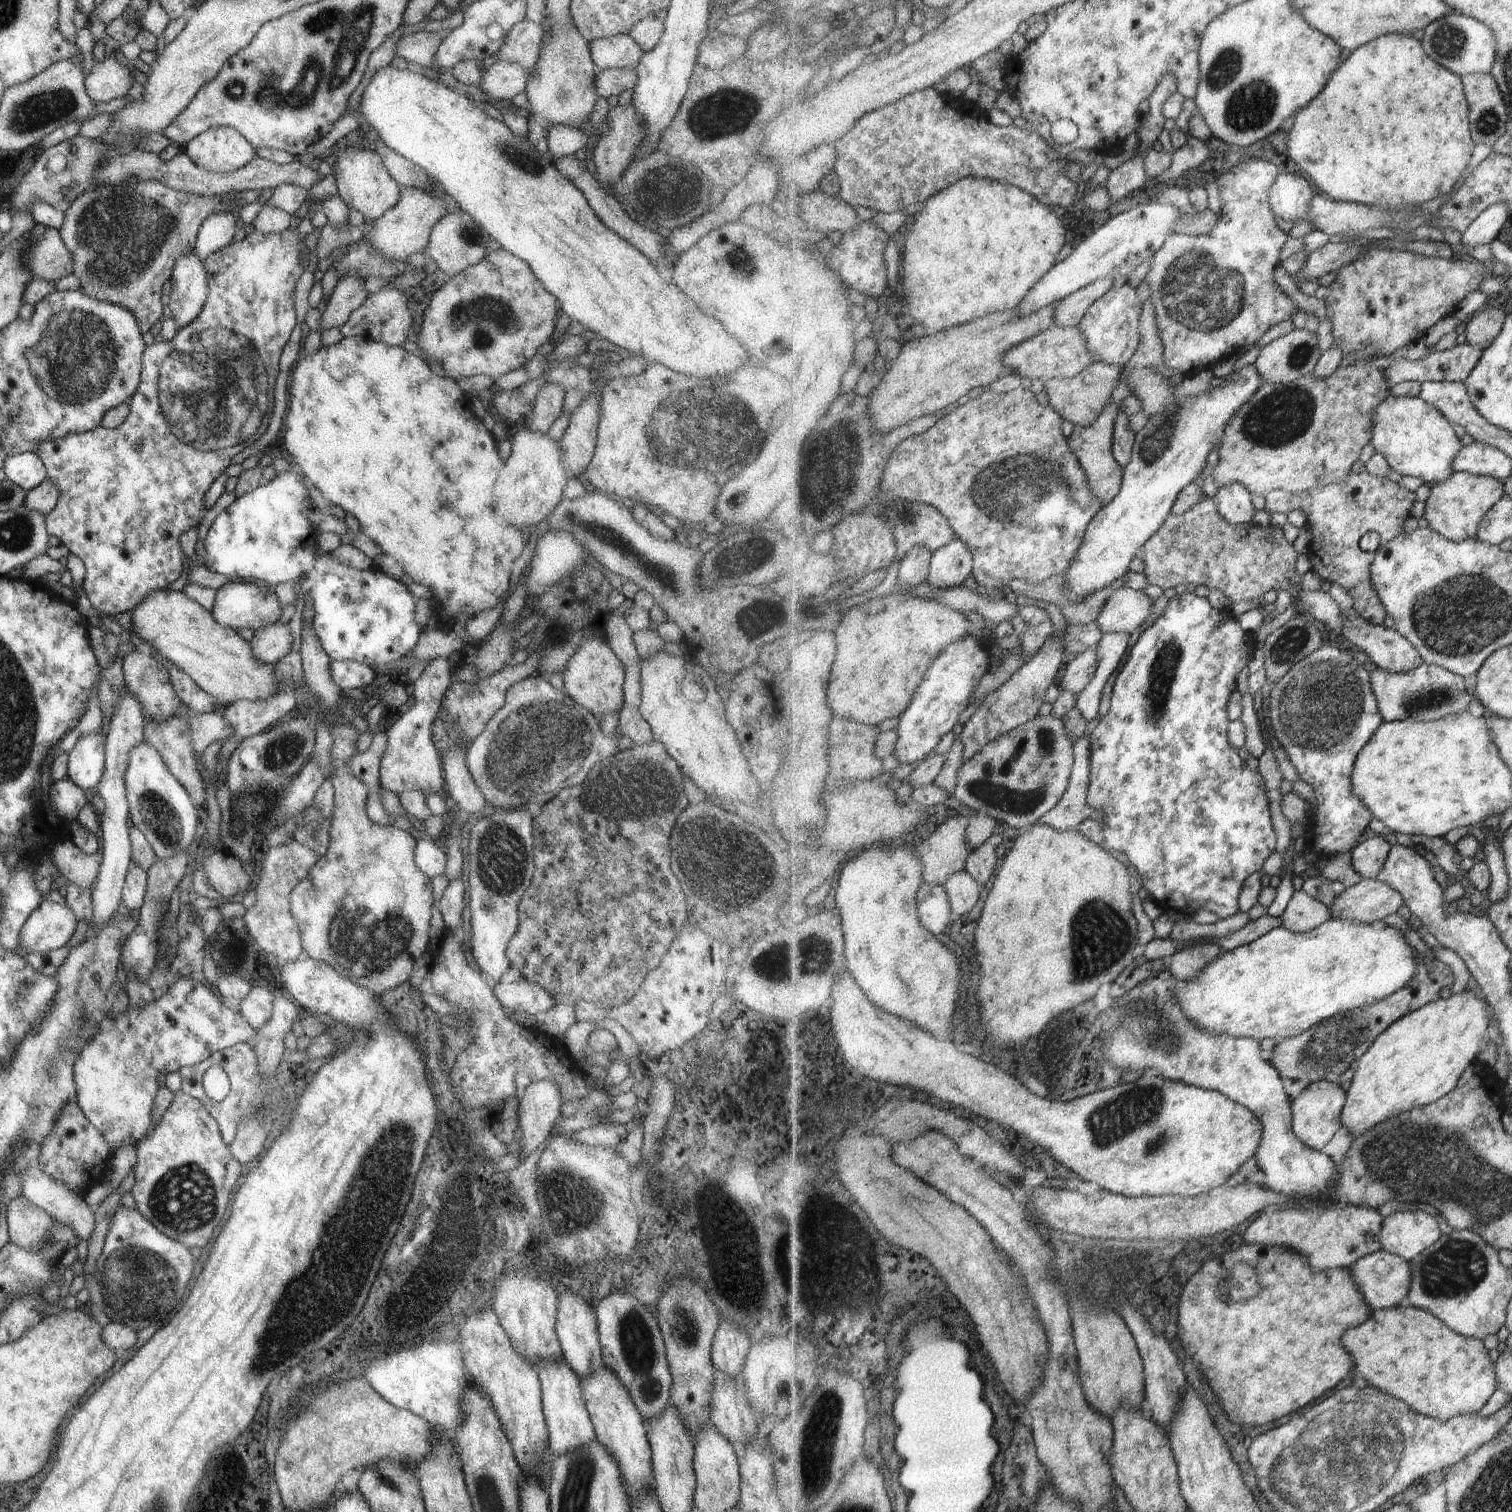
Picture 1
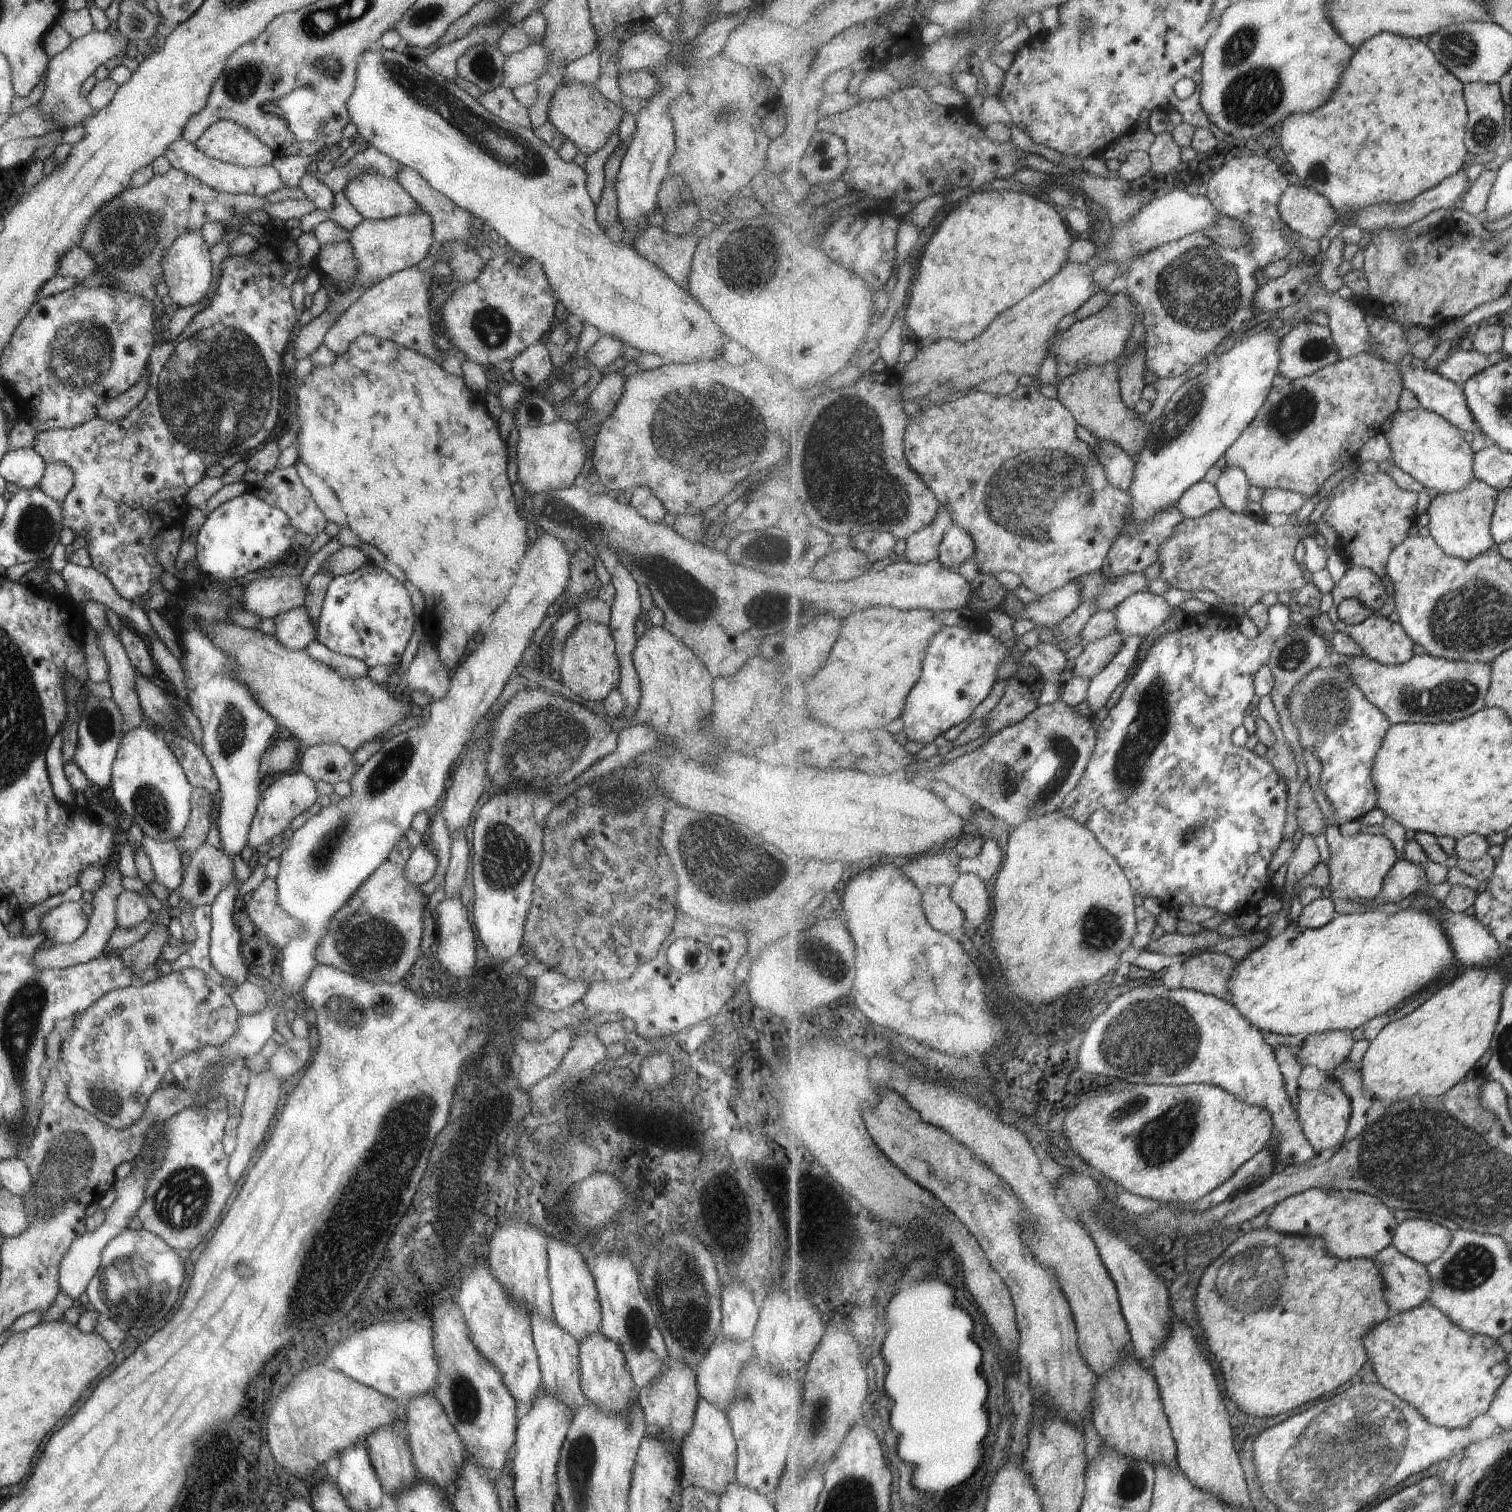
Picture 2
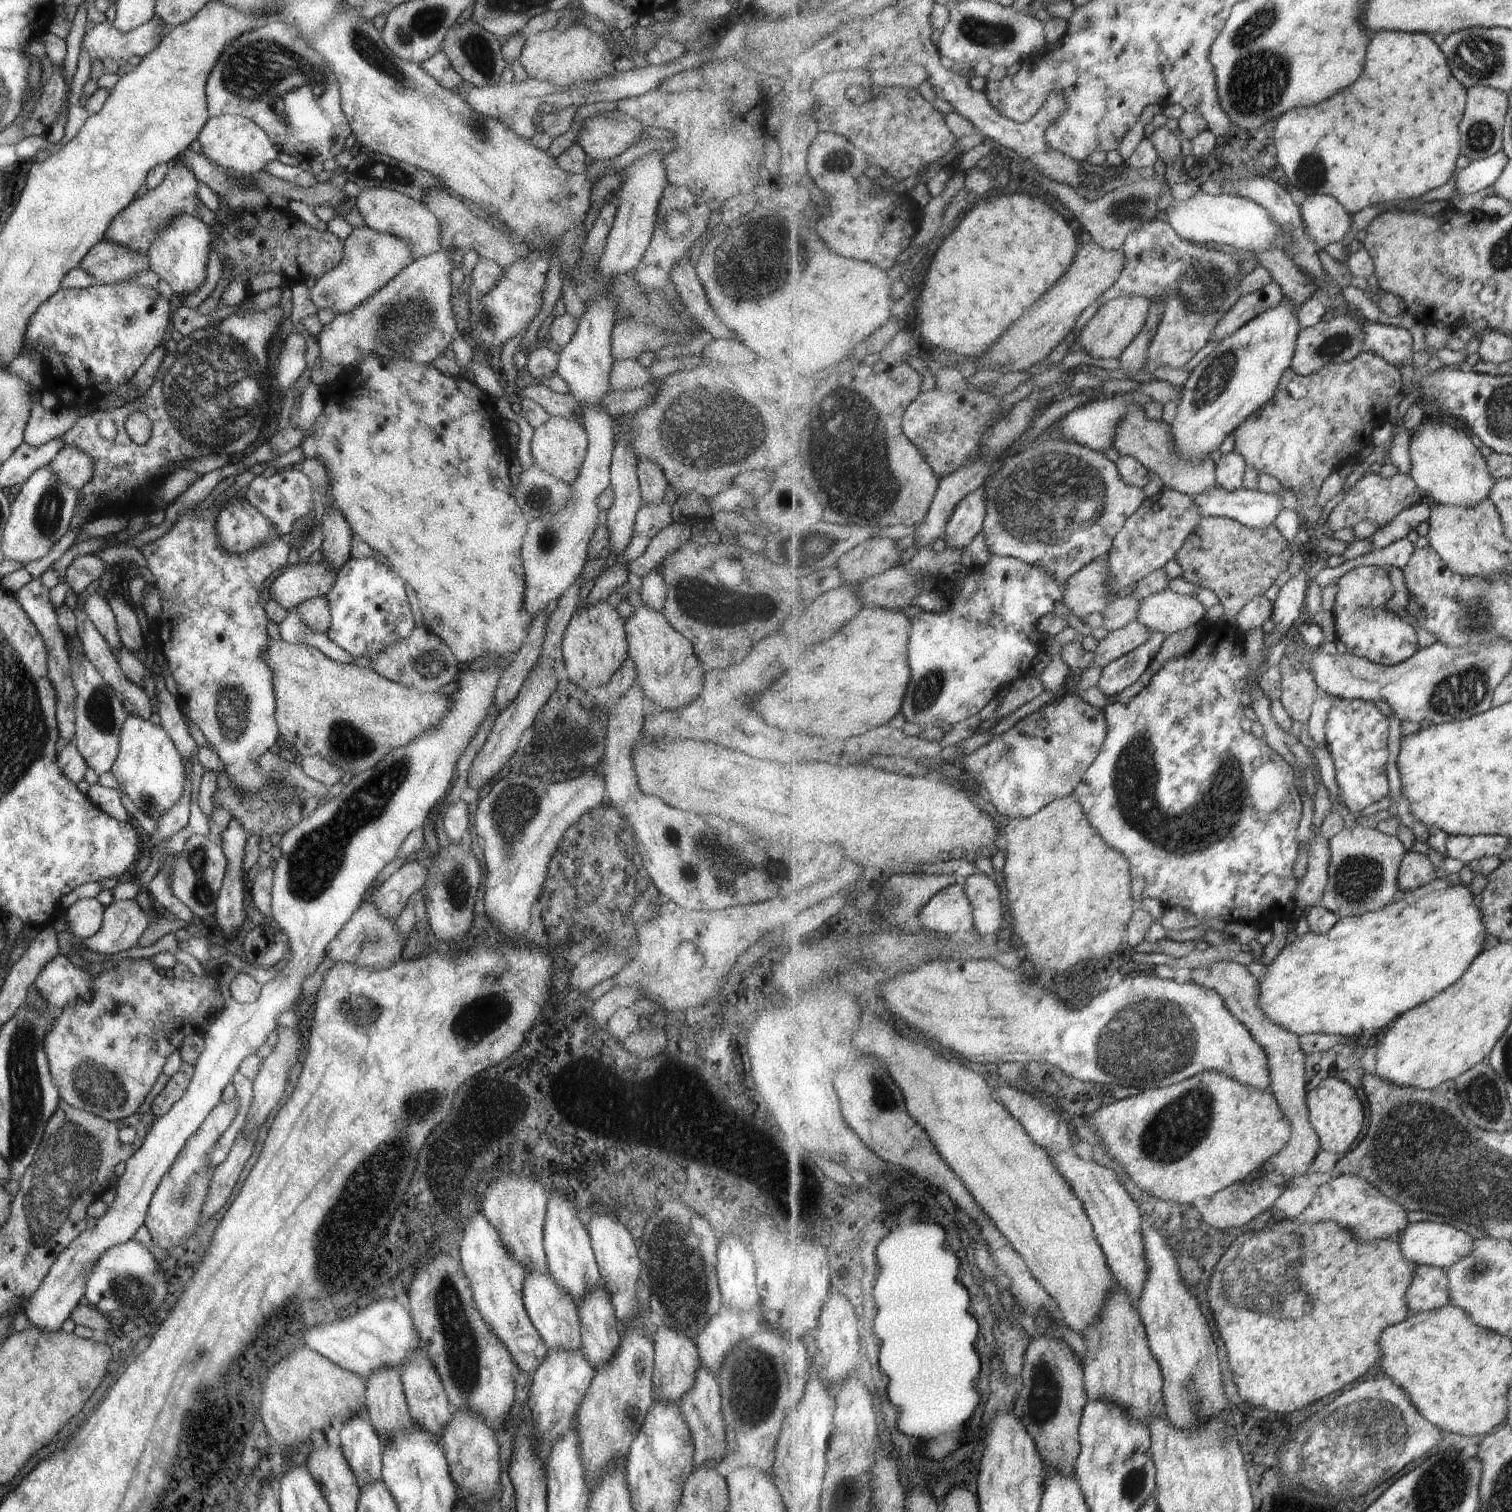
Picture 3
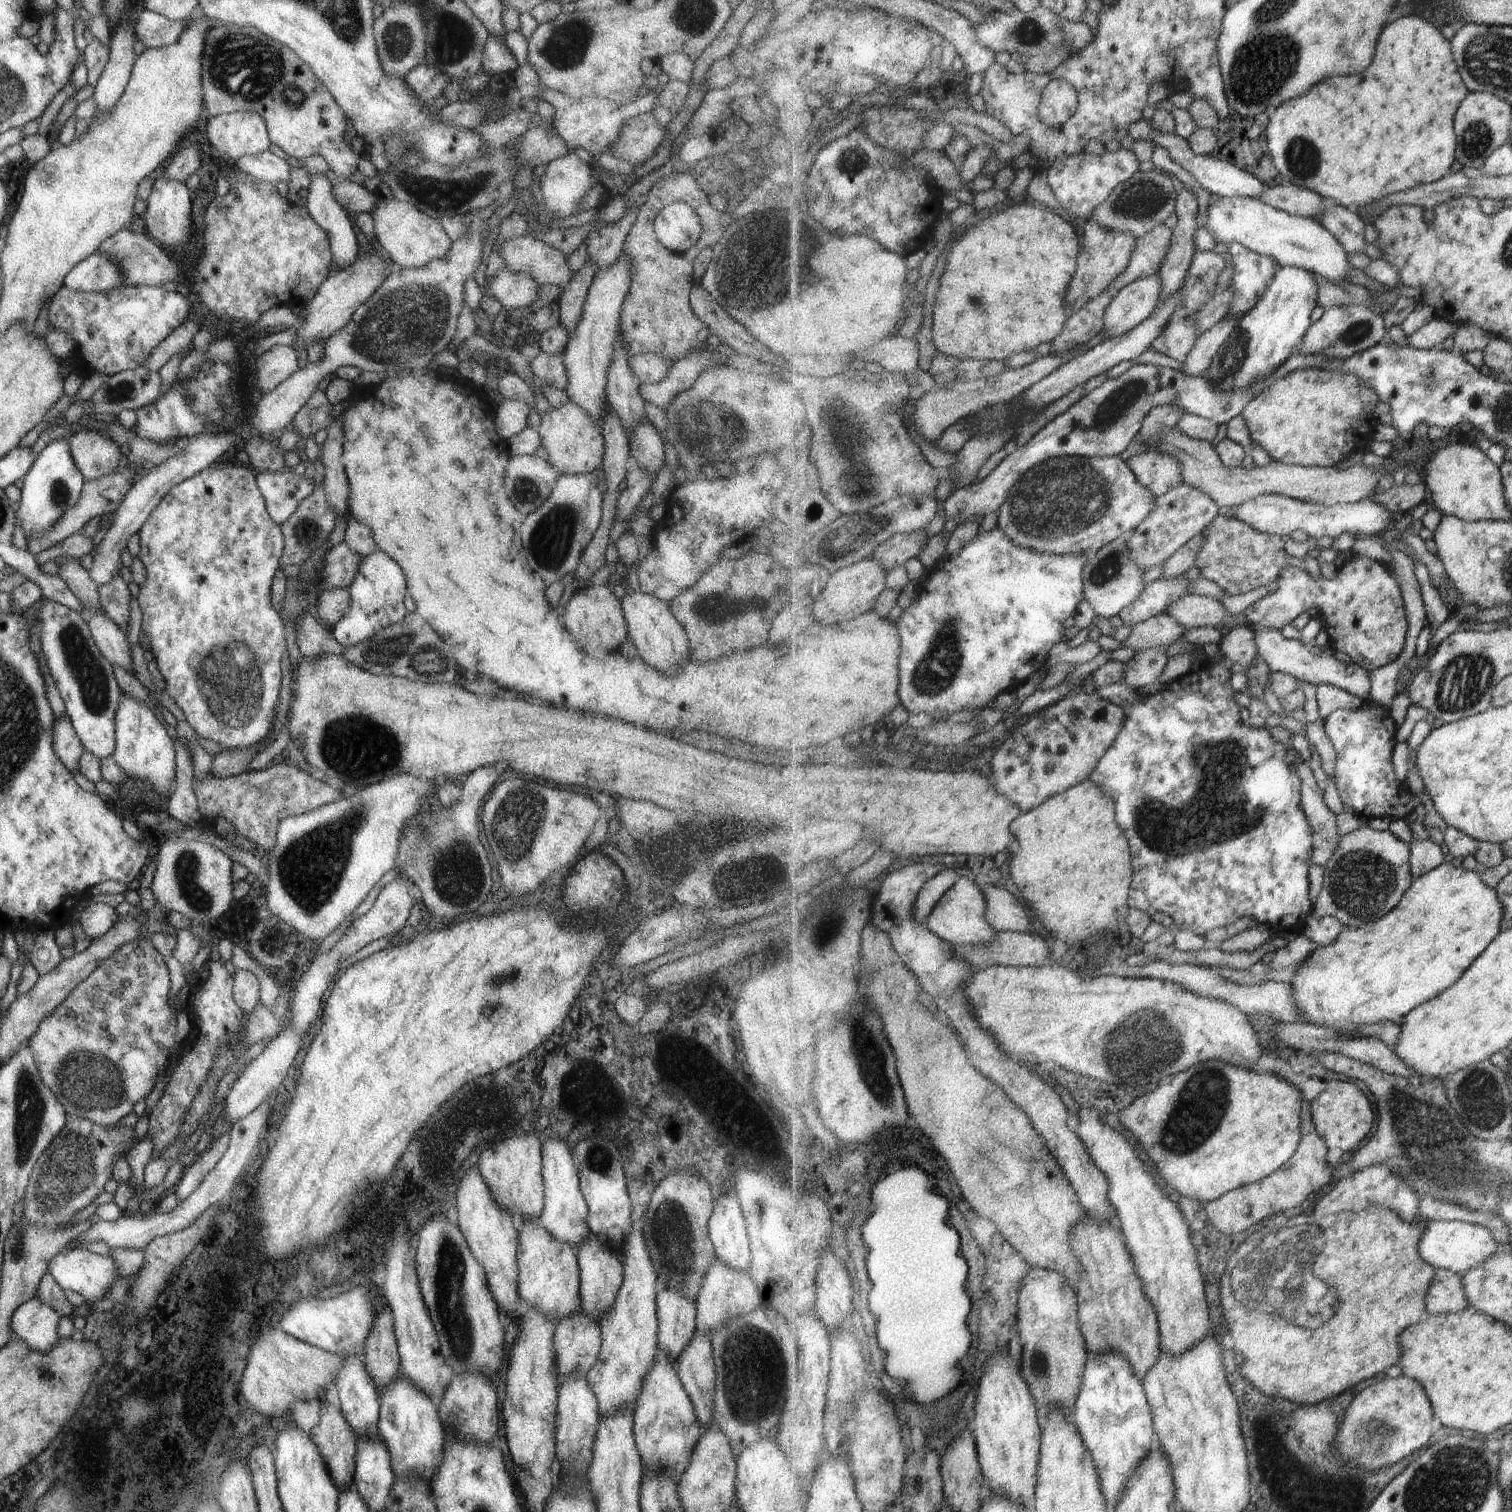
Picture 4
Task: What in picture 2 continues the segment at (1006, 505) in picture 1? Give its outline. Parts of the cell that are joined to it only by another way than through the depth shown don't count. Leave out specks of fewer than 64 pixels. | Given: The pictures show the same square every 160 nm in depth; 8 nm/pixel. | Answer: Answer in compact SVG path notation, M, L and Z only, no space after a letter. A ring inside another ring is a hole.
M1035 384L1029 387L1022 385L1008 395L995 396L979 390L971 390L964 395L944 404L926 402L921 406L921 412L910 418L910 426L906 430L906 457L911 470L929 485L937 500L943 507L950 509L954 524L966 530L974 540L976 551L973 560L980 564L983 574L1001 574L1013 572L1020 577L1022 584L1038 597L1062 589L1077 577L1101 570L1108 552L1115 539L1121 534L1123 525L1127 524L1128 510L1132 507L1132 498L1129 491L1121 490L1112 485L1106 477L1104 466L1086 441L1078 437L1078 422L1073 413L1060 401L1047 399L1041 395Z

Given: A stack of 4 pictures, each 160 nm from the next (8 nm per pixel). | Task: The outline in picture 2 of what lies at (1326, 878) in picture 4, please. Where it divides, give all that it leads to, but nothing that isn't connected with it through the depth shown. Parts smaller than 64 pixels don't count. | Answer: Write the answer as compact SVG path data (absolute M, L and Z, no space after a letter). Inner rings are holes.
M1325 819L1326 840L1330 850L1330 858L1328 860L1328 868L1330 869L1330 891L1333 896L1350 899L1352 896L1359 898L1372 898L1380 893L1382 881L1386 879L1389 871L1397 864L1399 860L1394 844L1385 835L1371 835L1362 829L1354 835L1348 837L1339 834L1339 827L1331 820Z

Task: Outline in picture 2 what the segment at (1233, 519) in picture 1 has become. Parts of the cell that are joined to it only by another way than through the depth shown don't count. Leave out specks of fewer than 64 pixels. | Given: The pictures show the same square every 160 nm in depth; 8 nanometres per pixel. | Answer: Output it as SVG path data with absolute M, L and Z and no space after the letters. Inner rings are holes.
M1225 467L1215 483L1224 506L1234 513L1248 510L1250 480L1242 468Z

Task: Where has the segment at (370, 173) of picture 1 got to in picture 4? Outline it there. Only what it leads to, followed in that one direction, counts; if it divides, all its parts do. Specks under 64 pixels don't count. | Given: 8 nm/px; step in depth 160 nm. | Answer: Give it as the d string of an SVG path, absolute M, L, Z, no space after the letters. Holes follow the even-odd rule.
M377 194L370 215L374 222L374 238L398 268L419 268L431 259L443 258L450 247L451 241L439 220L427 216L412 204L399 202L395 198L385 199Z

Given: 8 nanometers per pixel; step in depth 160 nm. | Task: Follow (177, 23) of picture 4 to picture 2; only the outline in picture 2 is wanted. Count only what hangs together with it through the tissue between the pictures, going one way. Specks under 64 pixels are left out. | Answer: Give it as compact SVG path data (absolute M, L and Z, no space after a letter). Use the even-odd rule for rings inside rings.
M91 30L83 36L73 39L65 50L54 54L48 60L42 94L35 104L40 110L41 116L50 115L62 130L73 127L77 122L91 117L95 112L86 97L79 93L79 88L97 66L109 58L113 58L114 55L125 54L127 42L128 39L117 30L114 37L110 36L107 30Z

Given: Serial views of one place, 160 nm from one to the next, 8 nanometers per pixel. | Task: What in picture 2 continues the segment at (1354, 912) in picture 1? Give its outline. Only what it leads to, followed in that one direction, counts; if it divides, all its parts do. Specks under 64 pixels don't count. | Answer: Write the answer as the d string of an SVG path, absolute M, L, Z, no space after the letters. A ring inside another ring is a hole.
M1405 859L1399 860L1389 871L1386 879L1382 881L1379 896L1385 903L1398 904L1420 888L1426 887L1427 884L1429 884L1429 880L1427 880L1427 874L1423 868L1419 868Z

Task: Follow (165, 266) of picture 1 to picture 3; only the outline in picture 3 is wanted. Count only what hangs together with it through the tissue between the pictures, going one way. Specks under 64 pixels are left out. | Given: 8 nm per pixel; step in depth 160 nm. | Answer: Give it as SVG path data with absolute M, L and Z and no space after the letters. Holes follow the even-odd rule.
M171 164L165 177L156 188L147 190L145 195L131 200L126 208L113 216L113 220L107 228L107 232L103 234L102 240L119 244L119 246L127 248L129 252L145 254L149 251L151 242L157 236L157 232L163 230L171 222L173 216L185 212L185 214L197 217L197 214L199 214L197 206L199 204L202 203L197 197L197 180L193 176L193 172L185 164Z

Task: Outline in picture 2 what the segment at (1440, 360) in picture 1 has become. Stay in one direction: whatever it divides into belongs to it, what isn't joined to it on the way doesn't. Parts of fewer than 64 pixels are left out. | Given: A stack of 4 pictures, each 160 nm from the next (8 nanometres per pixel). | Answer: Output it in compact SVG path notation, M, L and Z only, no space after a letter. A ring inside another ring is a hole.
M1457 348L1451 350L1451 352L1434 367L1427 367L1427 362L1425 361L1423 369L1427 369L1429 372L1436 372L1438 375L1456 382L1458 385L1463 385L1478 372L1485 370L1492 364L1507 357L1511 356L1507 356L1503 351L1486 355L1474 348L1471 350Z

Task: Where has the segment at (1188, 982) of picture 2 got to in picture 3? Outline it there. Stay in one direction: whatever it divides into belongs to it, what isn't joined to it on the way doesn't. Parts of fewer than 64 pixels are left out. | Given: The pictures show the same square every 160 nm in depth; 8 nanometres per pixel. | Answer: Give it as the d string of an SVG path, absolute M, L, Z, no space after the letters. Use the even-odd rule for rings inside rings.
M1217 962L1213 964L1213 968L1195 969L1193 983L1215 990L1226 1002L1230 1012L1246 1026L1255 1041L1258 1041L1259 1046L1265 1050L1271 1072L1271 1090L1279 1100L1279 1106L1283 1108L1283 1114L1291 1122L1291 1130L1293 1130L1293 1136L1283 1148L1283 1152L1267 1160L1263 1168L1246 1181L1233 1184L1230 1188L1219 1192L1202 1209L1200 1214L1209 1226L1219 1230L1231 1230L1231 1228L1241 1228L1249 1224L1255 1216L1275 1206L1275 1202L1290 1188L1289 1182L1297 1176L1305 1175L1305 1172L1311 1168L1313 1160L1322 1150L1322 1145L1319 1134L1310 1120L1310 1109L1307 1103L1308 1081L1305 1080L1305 1052L1299 1046L1299 1034L1275 1024L1261 1010L1259 980L1247 970L1247 967L1237 962Z

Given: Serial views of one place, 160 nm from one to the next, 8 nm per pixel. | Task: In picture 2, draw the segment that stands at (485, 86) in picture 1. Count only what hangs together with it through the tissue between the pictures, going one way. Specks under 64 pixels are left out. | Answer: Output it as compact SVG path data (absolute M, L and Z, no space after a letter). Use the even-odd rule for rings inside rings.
M529 44L517 52L504 57L502 64L502 84L513 90L519 85L531 83L544 69L548 54L540 44Z

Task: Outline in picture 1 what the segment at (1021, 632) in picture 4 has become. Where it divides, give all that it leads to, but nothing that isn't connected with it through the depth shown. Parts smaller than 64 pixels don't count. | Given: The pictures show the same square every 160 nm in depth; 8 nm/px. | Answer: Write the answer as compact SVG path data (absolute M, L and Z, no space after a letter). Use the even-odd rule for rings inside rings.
M970 634L962 641L950 644L934 660L926 679L918 688L914 702L899 718L898 739L891 752L899 764L915 764L935 752L944 736L957 726L961 712L971 703L971 695L989 670L991 662L990 651Z

